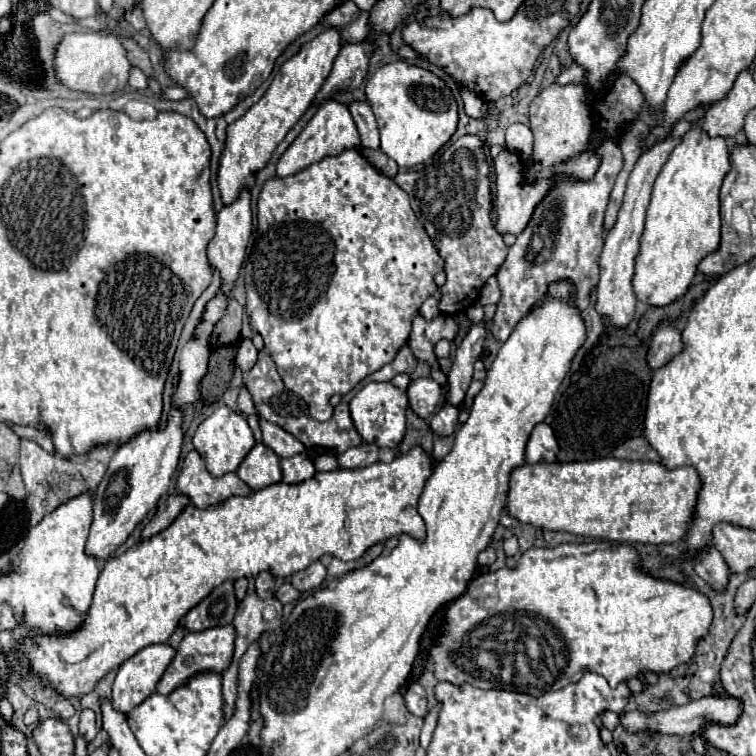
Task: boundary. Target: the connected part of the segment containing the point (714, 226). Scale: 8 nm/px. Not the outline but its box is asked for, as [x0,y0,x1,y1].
[632,117,730,305]

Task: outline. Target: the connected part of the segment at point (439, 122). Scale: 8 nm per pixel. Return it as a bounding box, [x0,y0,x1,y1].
[366,61,458,167]

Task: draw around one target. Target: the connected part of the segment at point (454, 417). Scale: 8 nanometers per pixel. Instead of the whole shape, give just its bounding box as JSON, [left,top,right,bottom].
[430,405,458,437]

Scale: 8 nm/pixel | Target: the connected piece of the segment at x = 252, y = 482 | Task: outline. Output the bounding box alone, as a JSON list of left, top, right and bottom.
[236,443,282,491]

